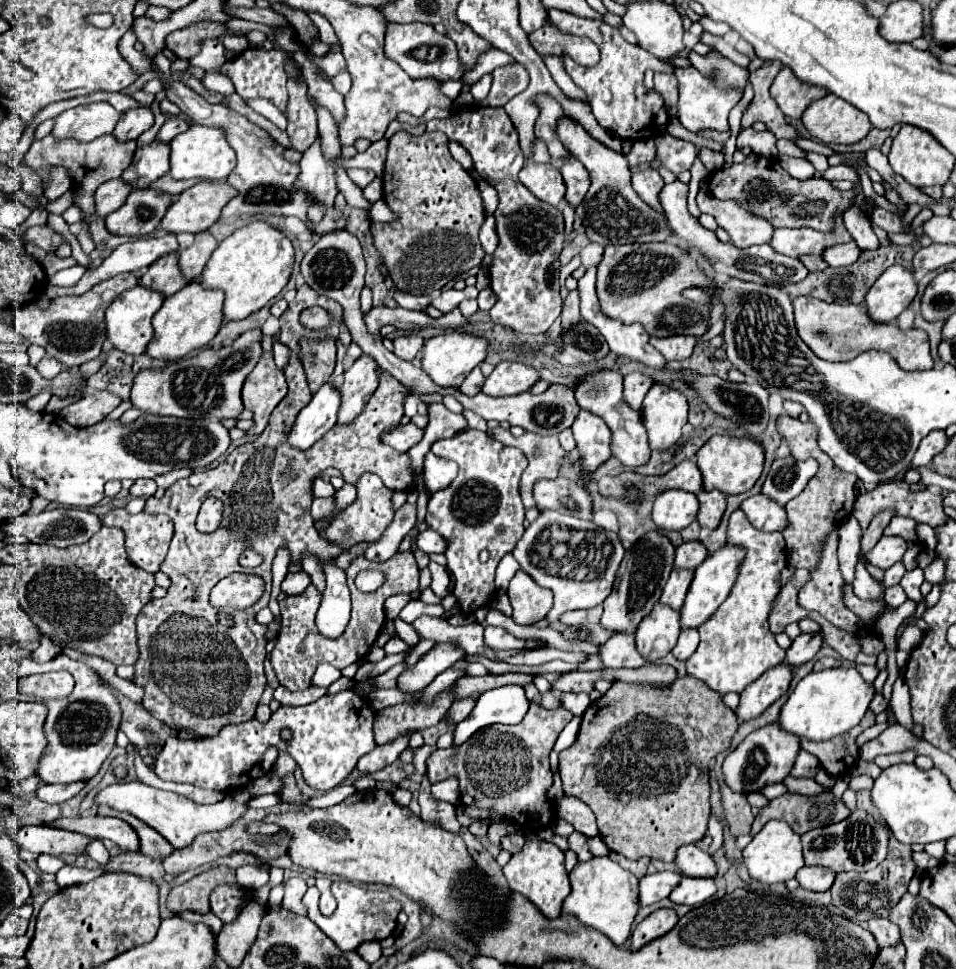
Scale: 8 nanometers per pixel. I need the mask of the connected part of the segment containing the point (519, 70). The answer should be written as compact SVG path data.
M518 62L496 68L492 76L494 76L494 82L492 82L490 94L482 102L478 102L478 106L504 106L508 100L512 100L528 86L528 72Z

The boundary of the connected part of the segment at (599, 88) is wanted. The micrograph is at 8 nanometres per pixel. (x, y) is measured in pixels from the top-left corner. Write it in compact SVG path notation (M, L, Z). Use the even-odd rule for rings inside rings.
M548 10L548 16L554 24L558 24L558 28L562 32L568 32L574 36L586 36L600 48L600 62L590 68L576 64L568 56L564 56L562 60L564 60L566 72L574 80L574 84L580 86L588 94L588 98L592 102L592 114L596 116L596 120L602 128L614 132L622 140L644 140L646 136L656 138L658 134L666 132L668 114L664 108L664 100L656 90L650 90L650 94L648 94L642 86L642 78L648 68L652 68L654 72L672 74L674 68L670 64L660 62L658 58L654 58L650 52L642 50L640 46L628 44L616 28L608 26L602 20L578 18L574 14L562 12L562 10Z

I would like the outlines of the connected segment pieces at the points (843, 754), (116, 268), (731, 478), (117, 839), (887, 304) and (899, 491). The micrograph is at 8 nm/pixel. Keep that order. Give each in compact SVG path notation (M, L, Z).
M868 710L866 716L862 718L862 722L858 726L854 726L842 738L832 738L828 742L802 740L802 750L814 754L818 758L820 766L828 774L832 774L832 776L846 776L846 772L850 772L850 768L854 768L854 764L858 762L858 744L856 744L856 738L858 738L860 732L864 732L866 728L870 728L872 724L876 724L874 718L876 718L874 712Z
M174 234L136 238L132 242L120 244L98 268L86 272L76 286L72 286L72 288L48 286L44 294L50 300L54 300L58 296L68 296L68 294L84 294L86 290L90 290L92 286L96 286L98 282L102 282L106 278L112 278L122 272L136 272L136 270L148 268L160 256L164 256L168 252L176 252L176 250L178 250L178 242L176 242Z
M726 434L712 436L696 454L698 468L704 476L704 490L720 490L724 494L748 492L764 470L764 448L754 438L736 438Z
M86 816L86 818L58 818L54 822L48 822L46 826L54 826L54 828L62 828L62 830L70 830L70 832L78 832L90 838L98 838L98 840L112 840L114 844L136 852L138 850L138 836L132 830L130 824L126 824L120 818L102 818L102 816Z
M894 264L890 266L866 294L866 310L874 322L886 324L896 320L918 294L918 284L912 270Z
M890 482L890 484L882 484L878 486L876 490L872 492L866 492L866 494L860 494L856 504L854 504L854 516L862 528L862 532L868 528L870 520L880 512L880 510L894 510L898 516L912 516L916 518L914 514L914 494L906 490L906 488L900 488L898 482Z

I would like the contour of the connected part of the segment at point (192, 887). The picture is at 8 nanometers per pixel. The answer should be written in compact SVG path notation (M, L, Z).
M218 866L204 874L198 874L192 880L188 880L186 884L172 888L172 892L168 896L168 908L174 914L186 912L186 910L198 912L198 914L208 914L210 912L208 896L218 884L224 884L224 882L228 882L228 884L236 882L234 870L230 870L226 866Z

